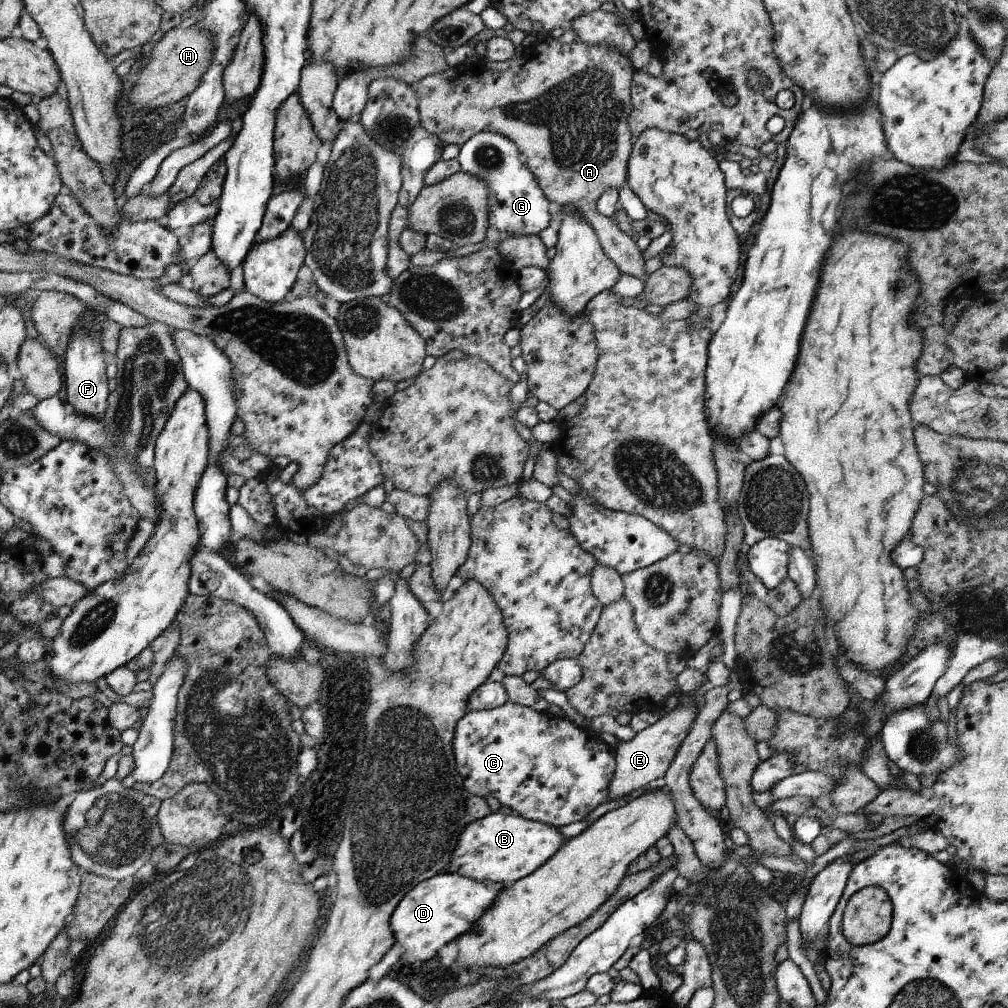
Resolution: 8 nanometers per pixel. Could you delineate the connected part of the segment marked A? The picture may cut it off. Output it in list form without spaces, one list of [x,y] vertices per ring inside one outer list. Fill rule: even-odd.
[[[545,35],[543,39],[539,40],[536,47],[529,47],[528,51],[521,57],[514,56],[505,61],[491,61],[485,55],[477,62],[456,65],[454,67],[449,67],[448,70],[444,70],[444,72],[425,76],[413,87],[419,102],[421,125],[428,130],[430,134],[438,137],[443,143],[443,146],[449,144],[462,145],[469,138],[472,138],[472,135],[478,134],[478,132],[496,132],[512,140],[521,152],[525,165],[532,171],[532,174],[536,176],[536,180],[540,183],[540,188],[542,188],[544,196],[546,196],[550,202],[556,202],[560,205],[576,206],[578,211],[583,214],[585,219],[596,231],[600,246],[602,246],[608,258],[612,259],[612,262],[614,262],[622,273],[636,276],[636,278],[640,278],[640,280],[644,281],[647,278],[647,274],[644,272],[646,257],[642,254],[642,251],[638,249],[636,242],[628,236],[628,234],[623,233],[618,227],[617,221],[614,221],[611,216],[606,216],[605,212],[601,211],[597,206],[598,198],[600,198],[600,195],[606,192],[608,188],[620,190],[620,188],[626,184],[627,164],[633,149],[634,141],[632,134],[630,134],[630,130],[628,130],[628,116],[630,116],[630,112],[632,112],[630,86],[632,86],[632,77],[635,73],[630,59],[626,58],[624,54],[620,54],[618,50],[610,50],[606,44],[594,44],[594,46],[592,46],[592,44],[586,44],[586,42],[567,44],[560,42],[560,40],[550,35]]]

